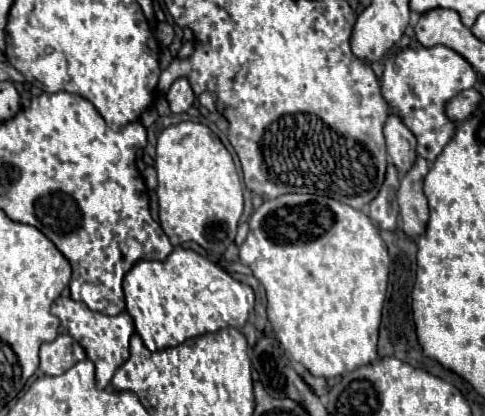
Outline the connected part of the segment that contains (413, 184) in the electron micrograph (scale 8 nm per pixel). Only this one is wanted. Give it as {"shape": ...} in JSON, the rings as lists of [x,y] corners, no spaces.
{"shape":[[[417,157],[413,167],[403,173],[401,185],[397,191],[397,203],[401,209],[401,223],[403,231],[409,237],[419,237],[425,231],[427,217],[429,217],[429,207],[427,199],[423,195],[423,179],[429,171],[429,165],[423,157]]]}

